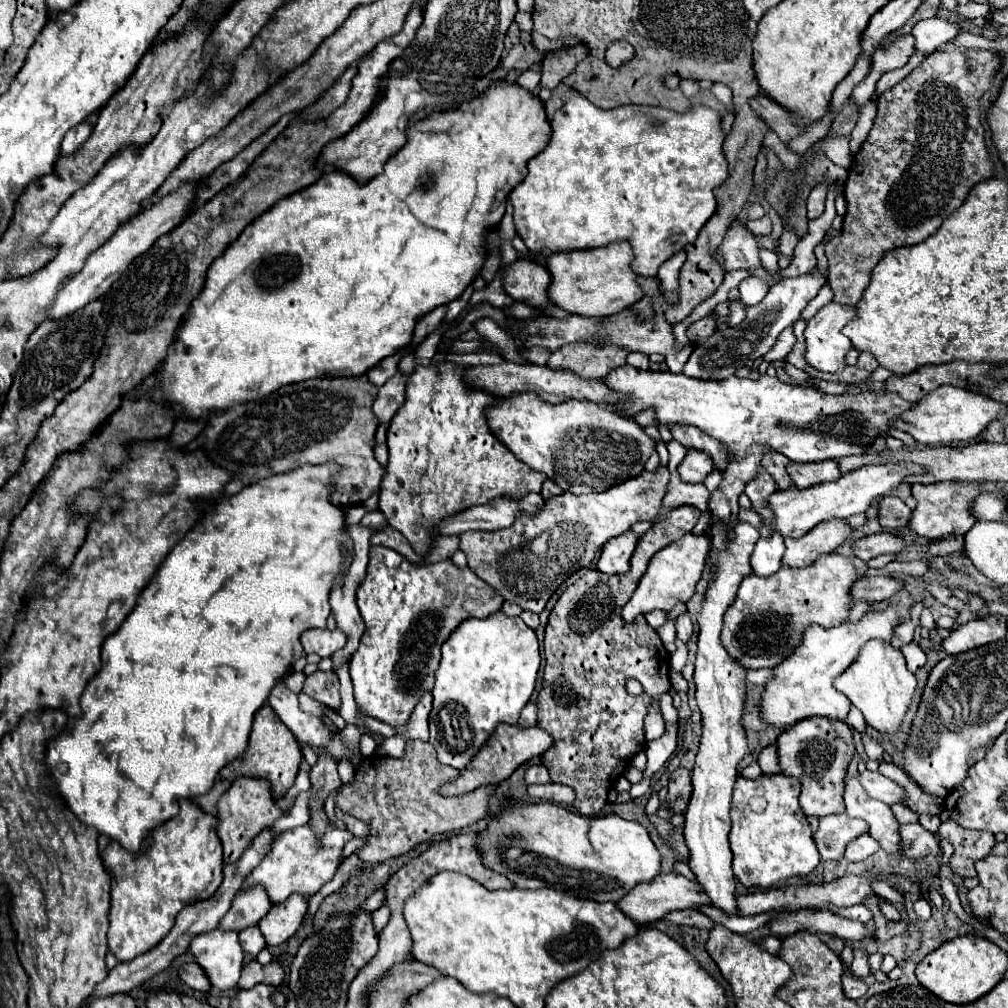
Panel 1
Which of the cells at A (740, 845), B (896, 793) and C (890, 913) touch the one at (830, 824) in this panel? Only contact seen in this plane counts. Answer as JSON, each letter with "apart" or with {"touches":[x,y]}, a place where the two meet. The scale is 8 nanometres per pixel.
{"A":{"touches":[816,847]},"B":"apart","C":"apart"}

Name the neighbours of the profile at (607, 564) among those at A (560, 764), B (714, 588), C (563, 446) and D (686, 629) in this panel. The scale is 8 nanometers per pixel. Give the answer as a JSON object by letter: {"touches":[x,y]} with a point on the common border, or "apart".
{"A":{"touches":[629,563]},"B":"apart","C":"apart","D":"apart"}

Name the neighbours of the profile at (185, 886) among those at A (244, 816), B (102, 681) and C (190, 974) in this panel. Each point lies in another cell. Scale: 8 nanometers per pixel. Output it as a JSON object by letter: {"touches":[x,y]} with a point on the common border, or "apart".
{"A":{"touches":[219,839]},"B":{"touches":[153,829]},"C":"apart"}

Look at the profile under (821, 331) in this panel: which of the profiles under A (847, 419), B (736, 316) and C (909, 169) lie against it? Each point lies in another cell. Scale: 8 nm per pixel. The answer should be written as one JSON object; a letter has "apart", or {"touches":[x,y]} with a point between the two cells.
{"A":"apart","B":"apart","C":{"touches":[844,302]}}

